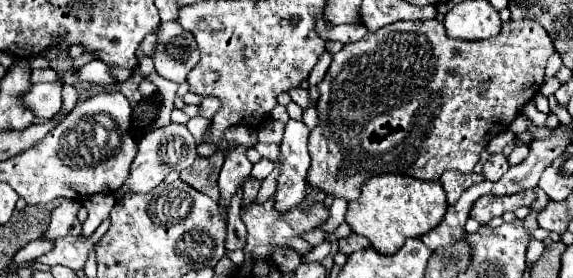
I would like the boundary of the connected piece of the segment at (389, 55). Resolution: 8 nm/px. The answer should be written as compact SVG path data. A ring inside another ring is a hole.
M422 20L422 22L394 22L390 26L384 26L376 32L368 32L362 40L354 44L344 44L344 48L334 54L334 60L324 76L324 80L318 84L320 98L316 104L318 110L318 126L310 132L310 172L308 172L308 184L314 188L322 188L326 194L334 194L344 200L356 200L362 192L362 186L368 178L380 176L380 174L400 174L400 176L412 176L418 180L434 182L440 180L440 176L446 170L460 170L460 172L472 172L474 166L480 160L480 152L486 150L492 136L498 136L500 132L508 130L510 124L516 120L516 116L522 112L522 108L540 92L544 84L544 70L546 60L554 52L552 38L546 34L544 26L538 26L534 20L508 20L502 24L502 32L494 38L482 40L482 42L462 42L456 38L448 38L442 22L438 20Z

